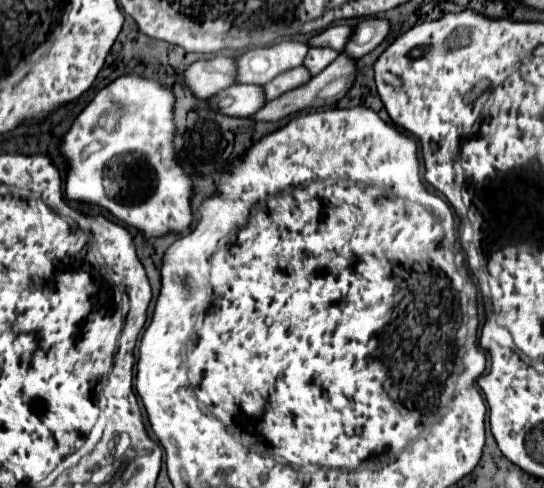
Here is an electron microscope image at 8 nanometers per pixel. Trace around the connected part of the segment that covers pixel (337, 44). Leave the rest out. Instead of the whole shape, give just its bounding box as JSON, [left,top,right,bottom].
[309,26,353,52]

